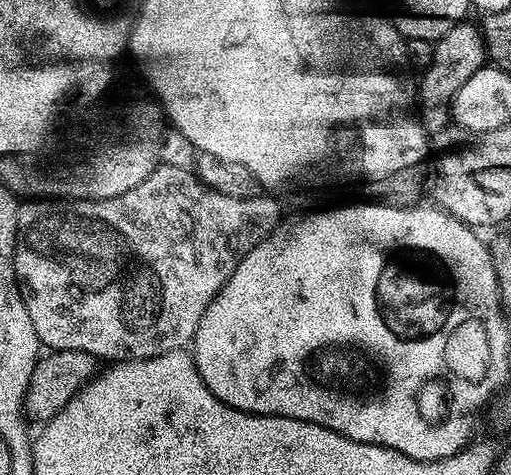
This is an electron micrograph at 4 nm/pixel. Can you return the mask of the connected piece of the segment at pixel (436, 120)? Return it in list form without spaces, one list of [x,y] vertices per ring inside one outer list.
[[[471,23],[455,25],[440,41],[434,42],[435,50],[431,56],[431,64],[422,70],[417,81],[417,116],[423,122],[428,134],[437,135],[448,128],[451,121],[451,100],[465,87],[465,82],[477,70],[484,68],[487,61],[487,48],[483,46],[480,30]]]

